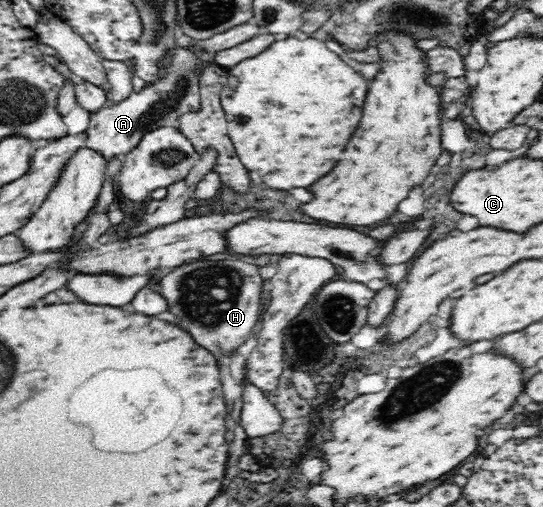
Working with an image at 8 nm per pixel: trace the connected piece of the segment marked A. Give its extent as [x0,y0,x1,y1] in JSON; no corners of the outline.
[63,46,203,165]

